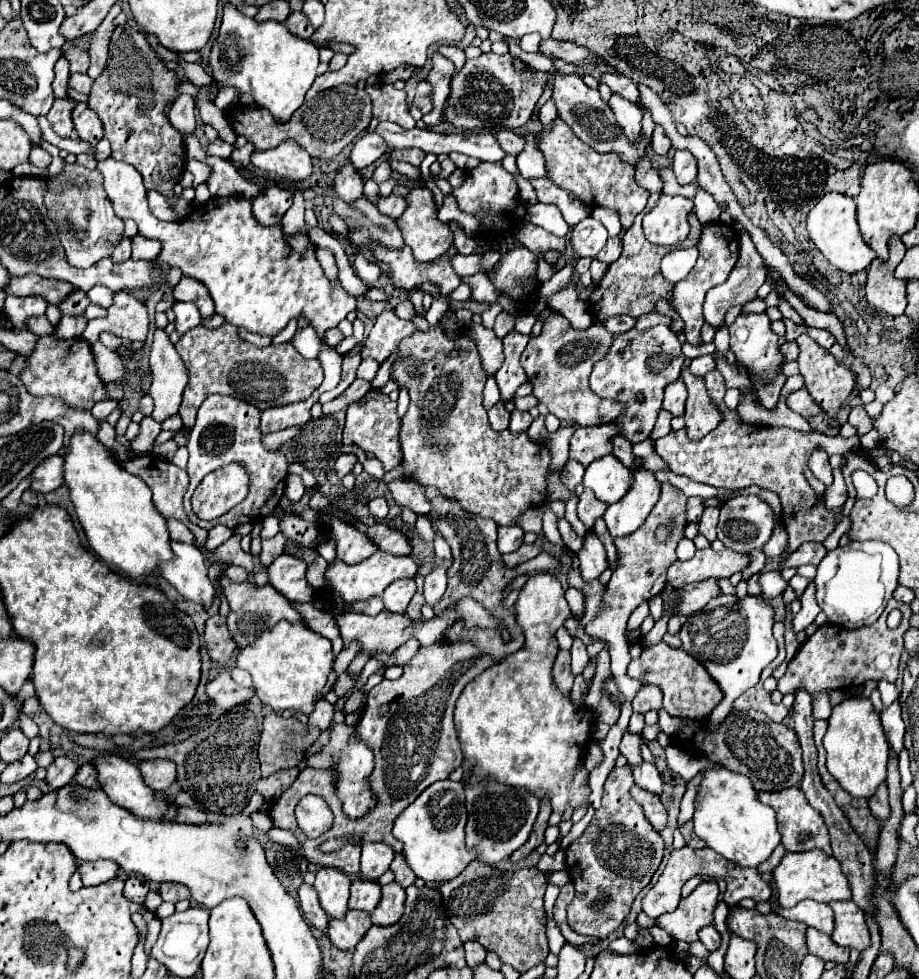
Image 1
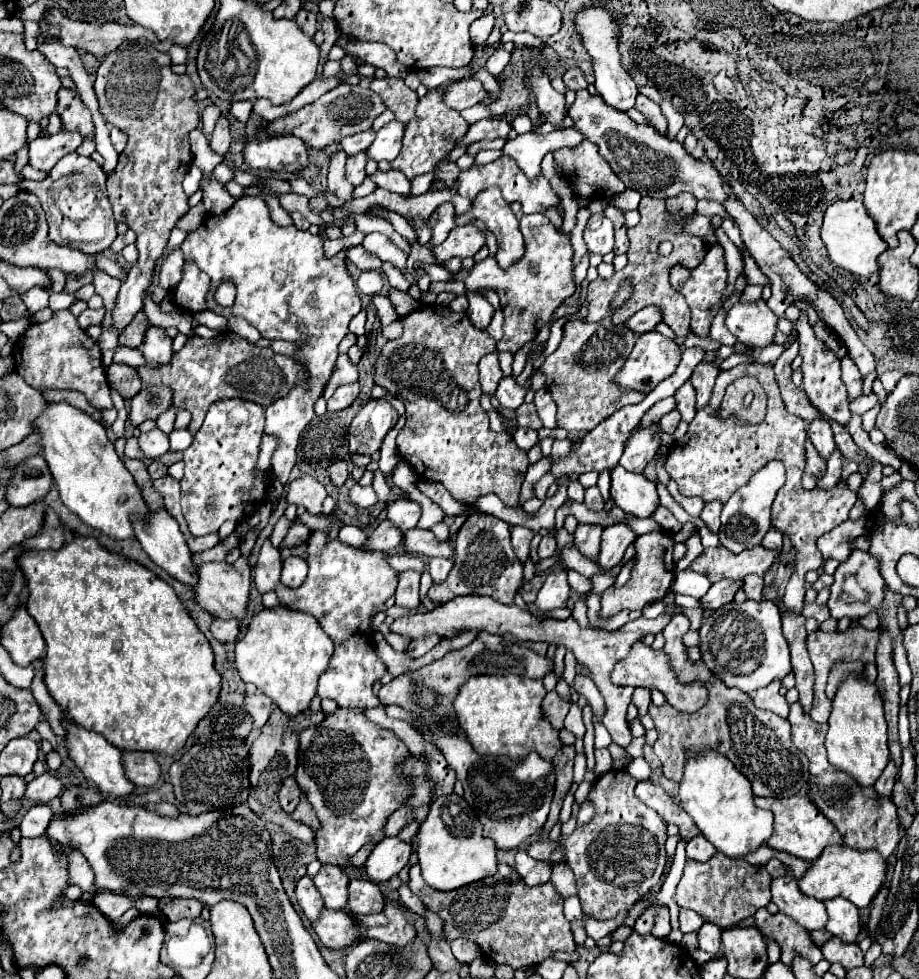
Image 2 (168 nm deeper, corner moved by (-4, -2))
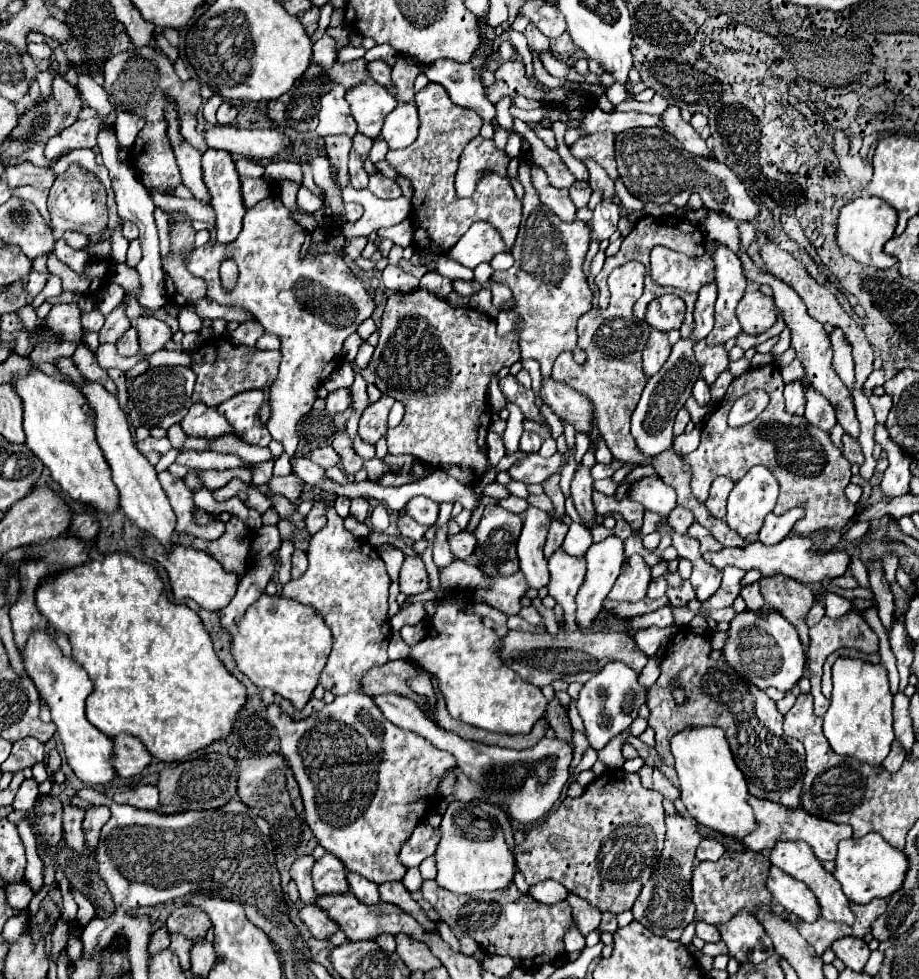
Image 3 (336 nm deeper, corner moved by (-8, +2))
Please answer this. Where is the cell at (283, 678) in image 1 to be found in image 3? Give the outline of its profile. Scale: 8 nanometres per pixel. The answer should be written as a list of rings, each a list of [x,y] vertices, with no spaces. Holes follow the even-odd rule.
[[[262,594],[260,600],[256,600],[246,612],[244,618],[236,624],[236,632],[232,634],[232,646],[230,654],[238,666],[238,670],[250,678],[252,684],[258,688],[270,688],[282,698],[290,700],[296,710],[304,708],[304,704],[312,698],[312,692],[318,684],[318,676],[328,660],[332,648],[332,632],[328,632],[328,626],[320,620],[320,616],[312,610],[312,606],[304,606],[292,598],[284,596],[268,596]]]

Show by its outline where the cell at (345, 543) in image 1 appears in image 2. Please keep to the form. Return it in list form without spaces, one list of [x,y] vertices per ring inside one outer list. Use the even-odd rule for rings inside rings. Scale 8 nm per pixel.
[[[384,520],[372,530],[372,534],[366,538],[366,542],[360,550],[364,550],[364,552],[376,552],[376,550],[392,552],[396,546],[400,546],[400,542],[402,542],[402,532],[398,528],[394,528],[388,520]]]

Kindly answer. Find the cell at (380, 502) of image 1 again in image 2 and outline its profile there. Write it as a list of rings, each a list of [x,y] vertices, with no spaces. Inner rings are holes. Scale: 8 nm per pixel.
[[[396,500],[386,506],[386,514],[388,514],[388,520],[404,532],[404,530],[414,528],[418,524],[420,506],[412,500]]]

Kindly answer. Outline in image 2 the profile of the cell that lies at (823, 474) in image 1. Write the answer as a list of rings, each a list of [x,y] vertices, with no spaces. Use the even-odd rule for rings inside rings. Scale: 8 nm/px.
[[[812,420],[812,422],[810,422],[810,428],[808,428],[808,436],[810,436],[814,448],[818,450],[820,458],[822,458],[824,462],[828,462],[828,458],[832,456],[832,450],[836,450],[834,434],[832,434],[832,430],[830,430],[828,420]]]

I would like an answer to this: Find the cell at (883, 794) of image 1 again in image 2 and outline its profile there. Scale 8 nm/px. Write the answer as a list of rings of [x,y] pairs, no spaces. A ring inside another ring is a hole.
[[[888,762],[888,766],[884,768],[882,776],[876,780],[874,790],[882,796],[892,796],[892,788],[894,788],[894,778],[896,778],[896,766],[892,762]]]

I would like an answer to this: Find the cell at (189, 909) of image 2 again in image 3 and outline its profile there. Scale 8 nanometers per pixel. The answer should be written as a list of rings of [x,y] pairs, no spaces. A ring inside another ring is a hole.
[[[180,906],[176,908],[168,918],[168,932],[184,934],[186,938],[204,938],[210,930],[212,922],[202,910],[196,910],[192,906]]]

